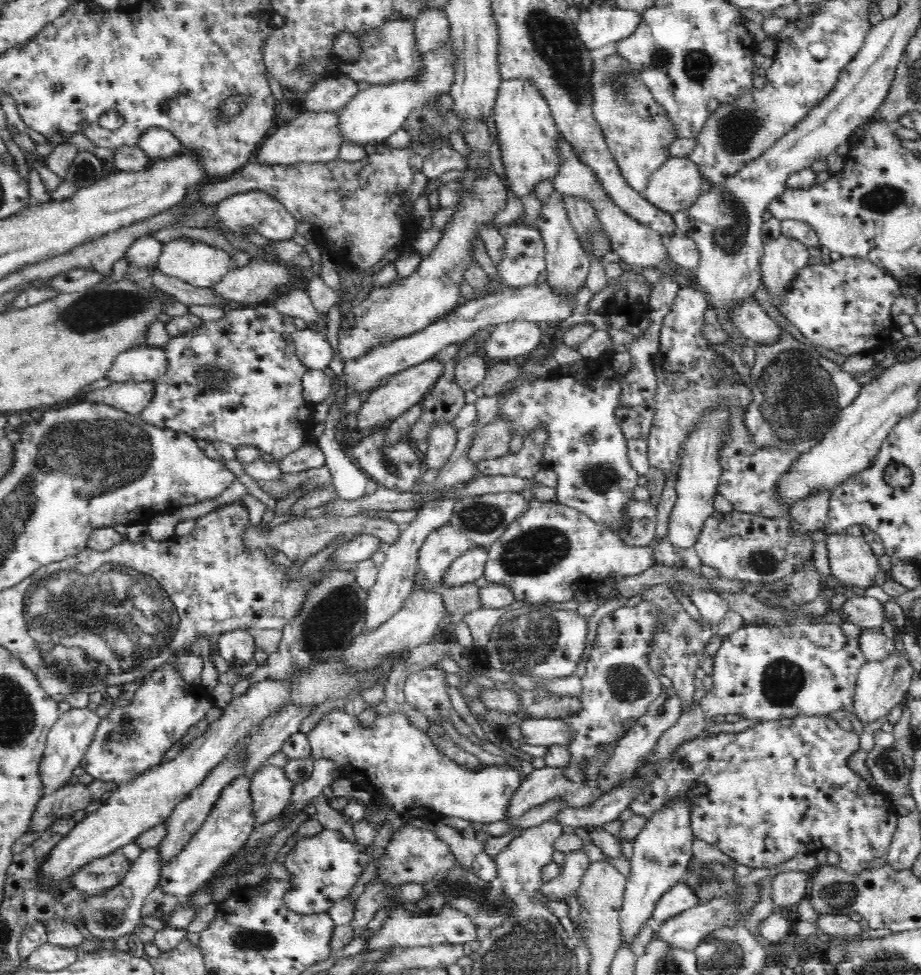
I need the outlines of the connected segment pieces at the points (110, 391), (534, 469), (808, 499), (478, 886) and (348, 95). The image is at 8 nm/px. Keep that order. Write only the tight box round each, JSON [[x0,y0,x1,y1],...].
[[80,382,153,416],[476,424,549,479],[788,490,830,534],[410,858,515,932],[304,75,358,113]]

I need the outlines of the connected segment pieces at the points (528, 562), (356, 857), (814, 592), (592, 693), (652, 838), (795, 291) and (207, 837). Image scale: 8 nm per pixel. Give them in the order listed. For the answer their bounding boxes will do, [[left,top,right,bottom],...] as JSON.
[[484,497,656,604],[284,829,373,914],[787,561,822,603],[564,602,664,769],[620,801,693,948],[779,257,901,357],[159,778,255,900]]

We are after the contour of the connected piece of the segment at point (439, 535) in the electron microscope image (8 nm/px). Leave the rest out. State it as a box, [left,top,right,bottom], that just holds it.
[417,523,473,582]

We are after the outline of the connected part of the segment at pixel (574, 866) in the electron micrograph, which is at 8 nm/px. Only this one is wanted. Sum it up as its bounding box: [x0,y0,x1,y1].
[540,850,592,900]

